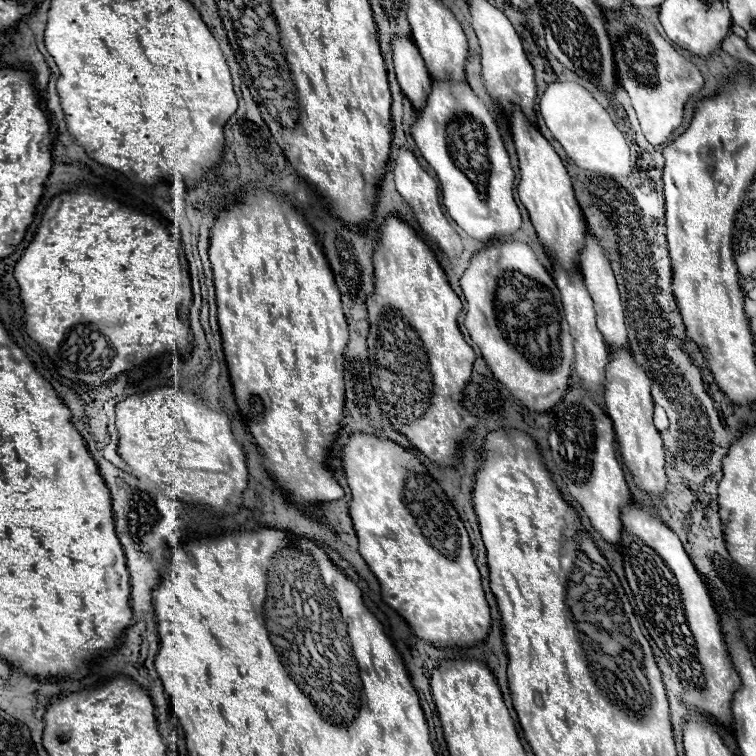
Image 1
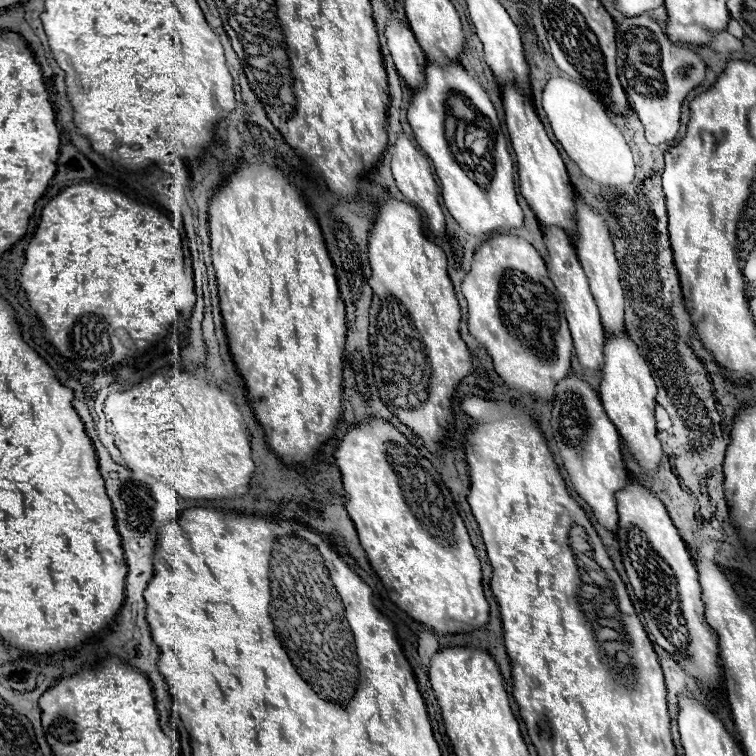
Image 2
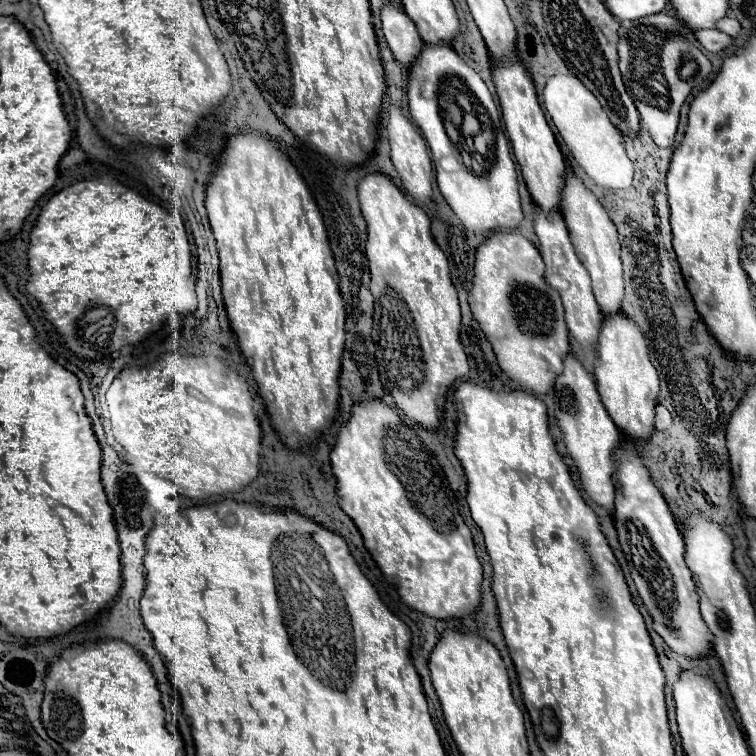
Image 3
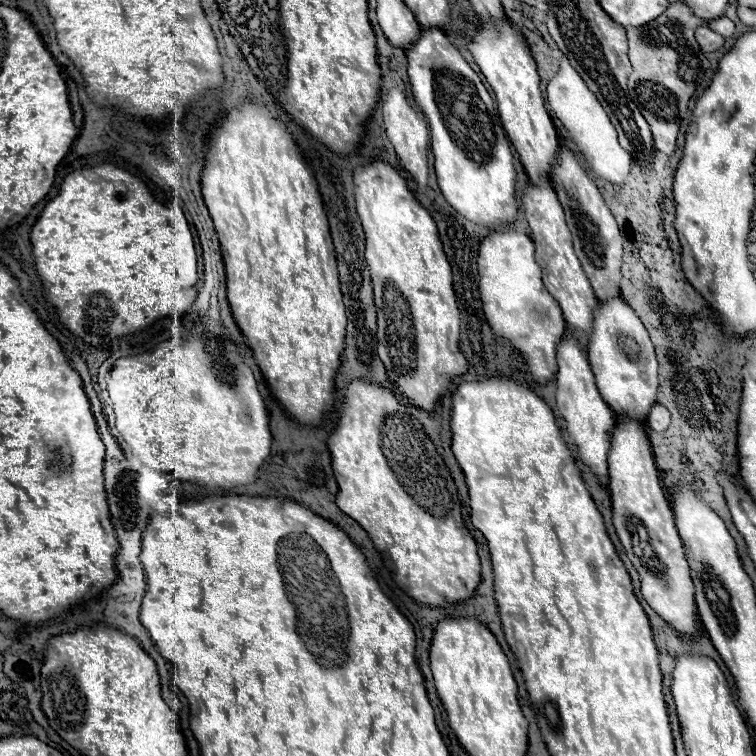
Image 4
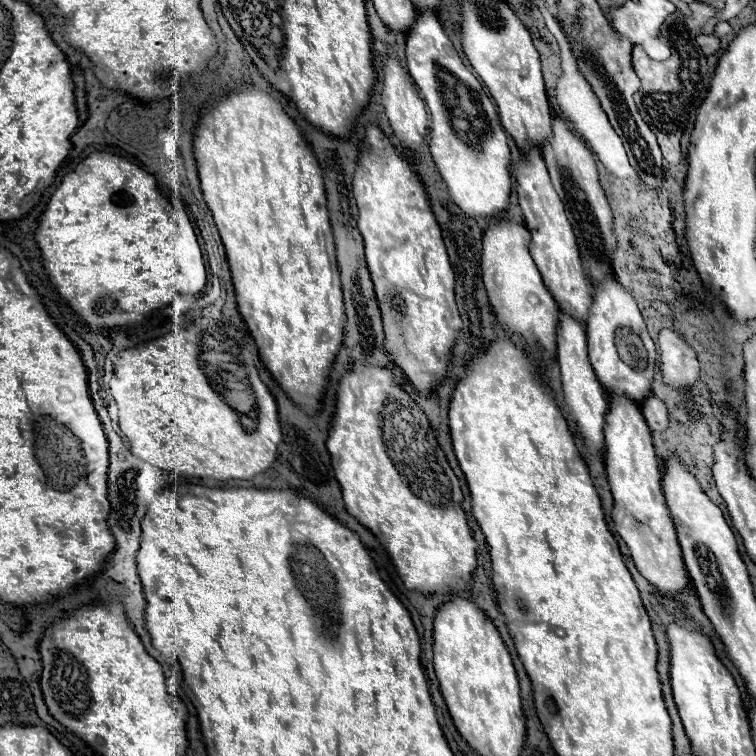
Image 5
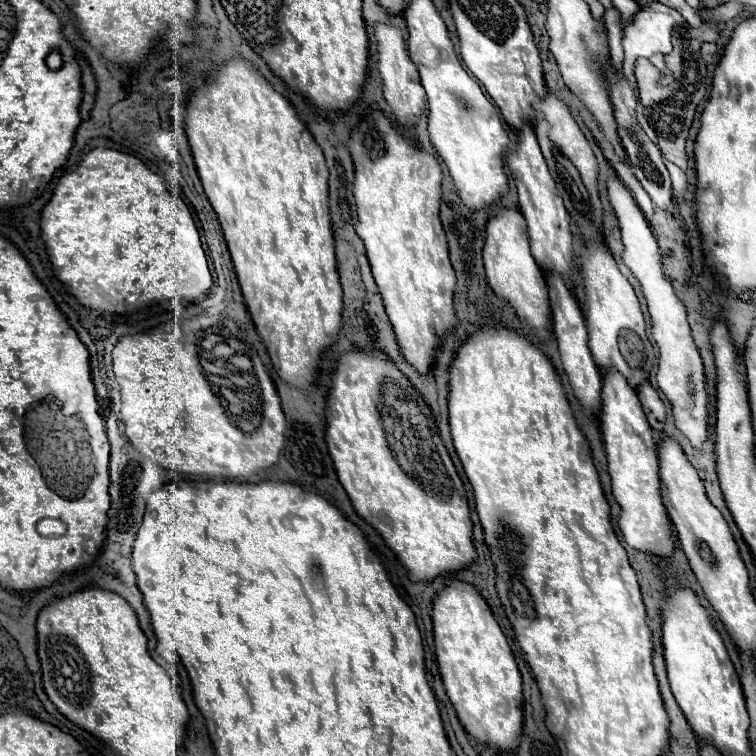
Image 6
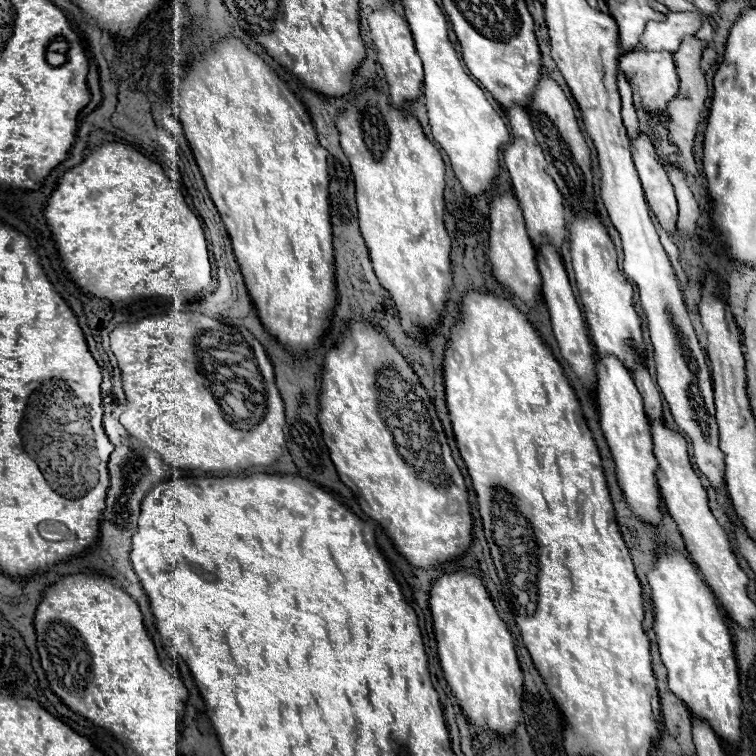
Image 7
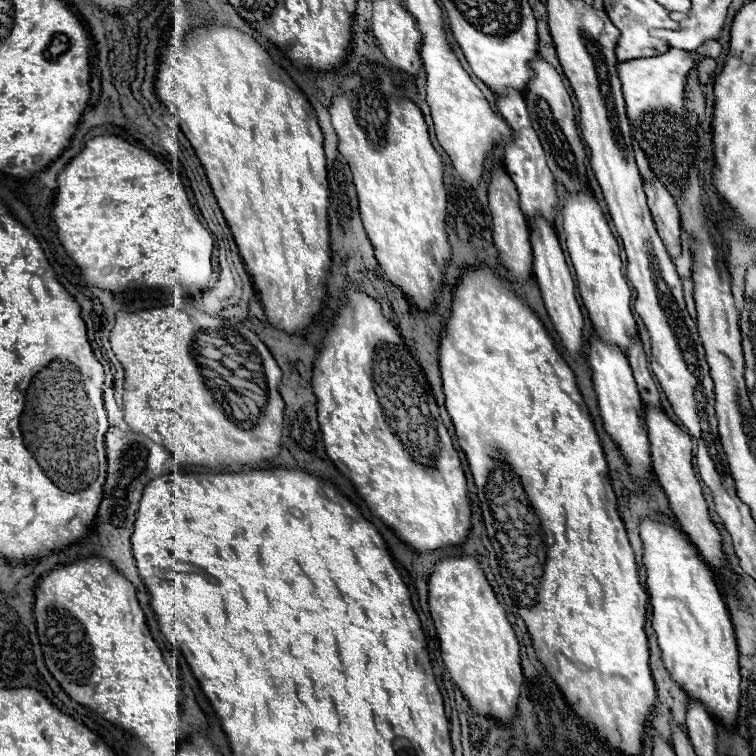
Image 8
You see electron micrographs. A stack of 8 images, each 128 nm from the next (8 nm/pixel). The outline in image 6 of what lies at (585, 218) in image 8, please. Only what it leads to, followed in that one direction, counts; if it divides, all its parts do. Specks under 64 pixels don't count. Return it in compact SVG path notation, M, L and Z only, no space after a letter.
M586 244L584 248L586 248L586 252L580 256L582 258L582 282L584 282L584 290L586 290L584 316L586 316L588 346L590 346L592 358L602 372L616 368L628 380L628 384L632 388L638 388L642 382L648 380L648 372L638 370L638 368L630 368L618 350L618 332L624 328L634 330L636 334L646 338L644 316L642 316L640 304L638 304L638 298L636 298L630 282L616 268L614 258L604 244Z

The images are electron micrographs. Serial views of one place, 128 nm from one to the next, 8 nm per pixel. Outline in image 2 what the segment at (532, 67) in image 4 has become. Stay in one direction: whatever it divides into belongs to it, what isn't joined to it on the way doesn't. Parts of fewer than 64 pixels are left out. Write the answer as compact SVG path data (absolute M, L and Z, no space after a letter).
M502 88L502 102L506 110L506 128L510 134L510 142L518 160L518 176L520 176L520 192L532 212L536 214L542 226L558 226L566 232L568 240L576 240L576 204L574 204L574 188L568 180L566 166L550 142L544 124L540 122L532 102L528 96L520 94L518 88Z

